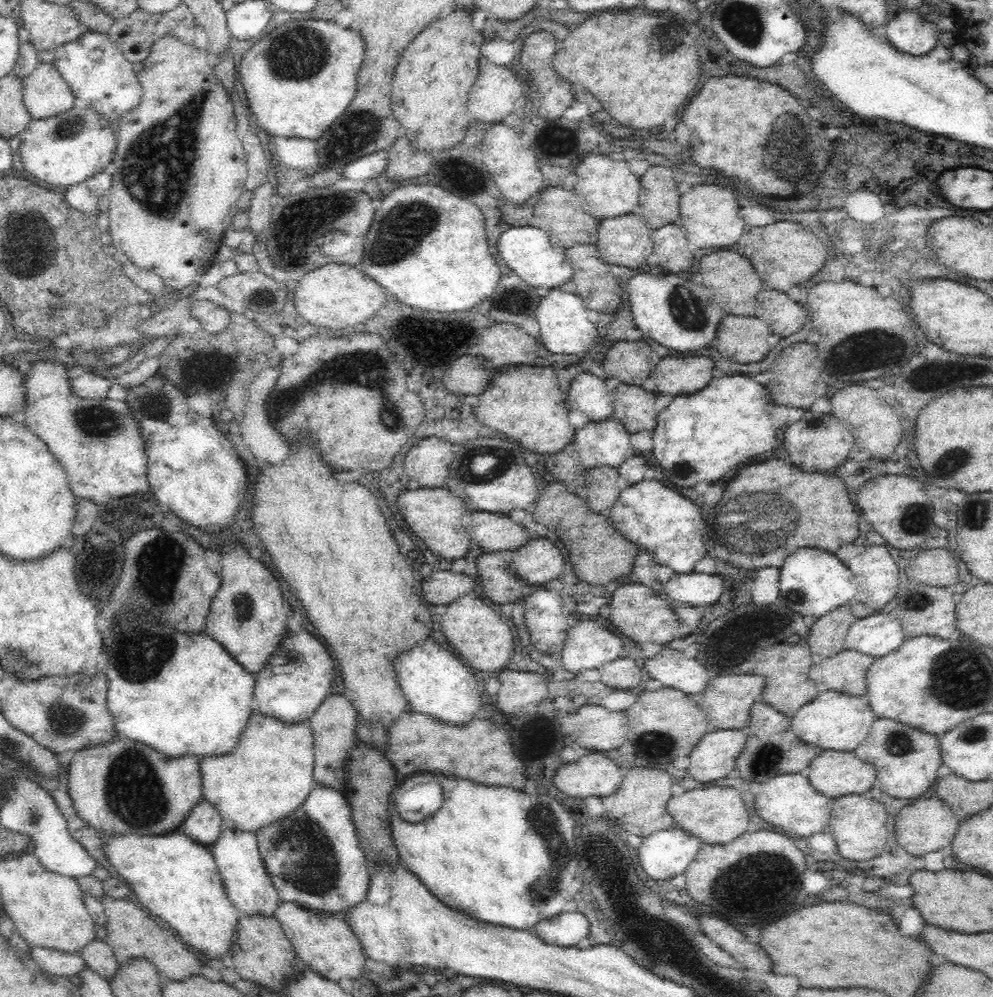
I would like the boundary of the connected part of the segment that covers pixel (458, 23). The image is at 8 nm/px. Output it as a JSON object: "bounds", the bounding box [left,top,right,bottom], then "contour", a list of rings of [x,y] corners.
{"bounds":[391,10,484,154],"contour":[[[456,10],[448,18],[432,22],[420,36],[416,36],[408,48],[404,49],[391,82],[391,106],[396,120],[402,124],[405,137],[416,150],[428,150],[435,154],[440,150],[458,146],[464,140],[468,116],[468,92],[472,90],[478,76],[478,58],[480,47],[484,43],[482,30],[476,31],[472,26],[472,10]]]}

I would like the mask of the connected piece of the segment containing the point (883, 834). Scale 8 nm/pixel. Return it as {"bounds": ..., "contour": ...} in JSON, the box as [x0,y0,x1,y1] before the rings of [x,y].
{"bounds":[828,795,893,860],"contour":[[[846,795],[830,800],[831,818],[828,827],[842,858],[870,860],[877,857],[887,846],[887,842],[893,839],[886,827],[884,804],[874,804],[874,800],[878,800],[874,795],[870,798],[862,795]]]}

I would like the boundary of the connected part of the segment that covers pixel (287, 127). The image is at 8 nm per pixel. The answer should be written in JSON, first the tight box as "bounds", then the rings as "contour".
{"bounds":[238,20,365,140],"contour":[[[296,20],[267,30],[248,52],[244,52],[238,68],[238,76],[252,113],[252,122],[274,136],[312,140],[320,138],[338,116],[347,115],[347,108],[356,96],[356,78],[364,60],[364,50],[365,44],[360,34],[352,32],[352,29],[344,30],[334,22]]]}

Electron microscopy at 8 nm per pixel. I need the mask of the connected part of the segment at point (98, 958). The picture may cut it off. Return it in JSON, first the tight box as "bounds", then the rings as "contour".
{"bounds":[79,937,120,981],"contour":[[[96,937],[90,944],[86,944],[79,954],[92,971],[96,971],[107,981],[116,974],[117,968],[120,966],[112,947],[107,944],[106,940],[99,940]]]}

